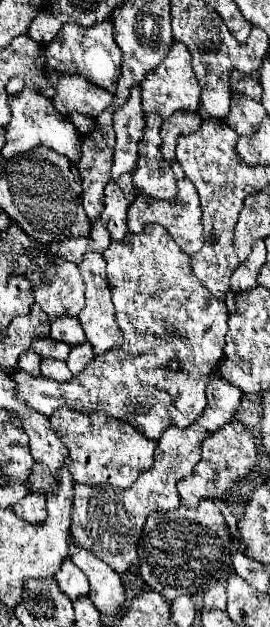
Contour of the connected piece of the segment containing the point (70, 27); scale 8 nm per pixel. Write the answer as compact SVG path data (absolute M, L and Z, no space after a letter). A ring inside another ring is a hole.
M110 19L104 23L96 23L92 27L66 23L62 27L62 33L58 33L58 37L54 37L54 41L44 49L50 69L56 69L58 73L66 73L66 75L72 75L72 73L84 75L90 83L114 93L116 79L120 75L122 53L112 37L112 31L114 31L114 25L110 25Z

